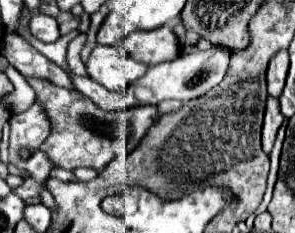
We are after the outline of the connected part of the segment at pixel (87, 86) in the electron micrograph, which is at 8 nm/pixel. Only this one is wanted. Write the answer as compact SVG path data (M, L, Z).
M211 48L211 50L193 50L189 54L177 56L171 62L161 62L157 66L151 66L145 72L145 76L141 76L141 80L135 80L133 84L129 84L129 88L125 88L125 92L107 92L101 84L95 84L93 80L89 80L89 76L75 76L71 72L69 72L69 76L73 76L77 90L83 96L87 96L89 100L93 100L93 104L97 104L97 108L101 108L105 112L123 112L123 110L135 108L135 106L159 104L161 100L167 100L167 98L177 98L181 102L199 98L223 80L227 68L229 68L229 54L221 48Z

